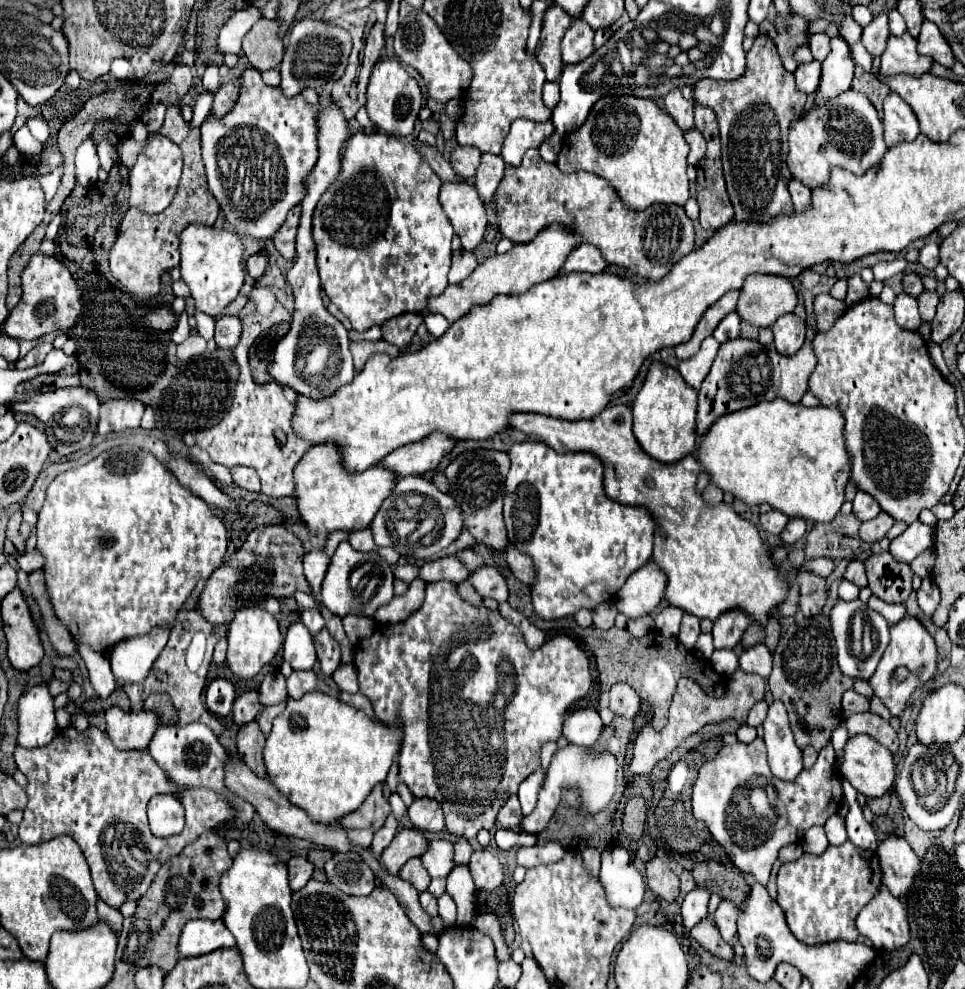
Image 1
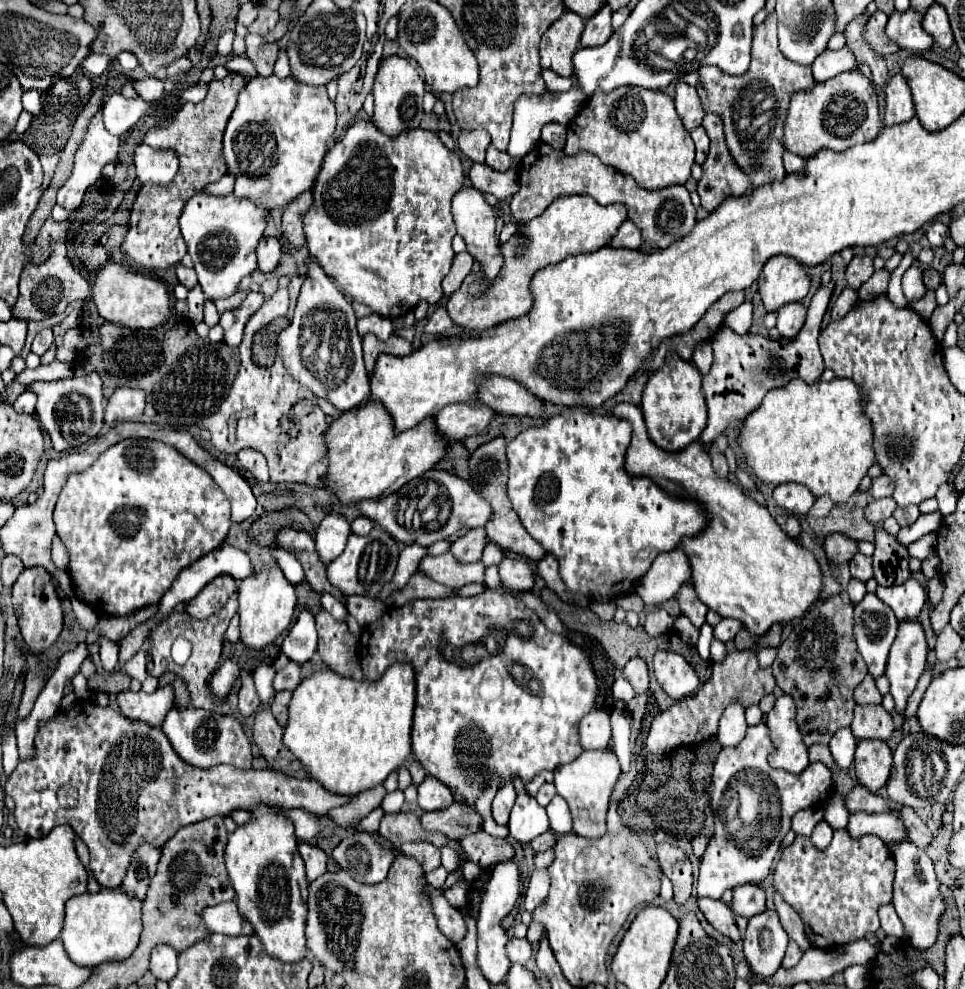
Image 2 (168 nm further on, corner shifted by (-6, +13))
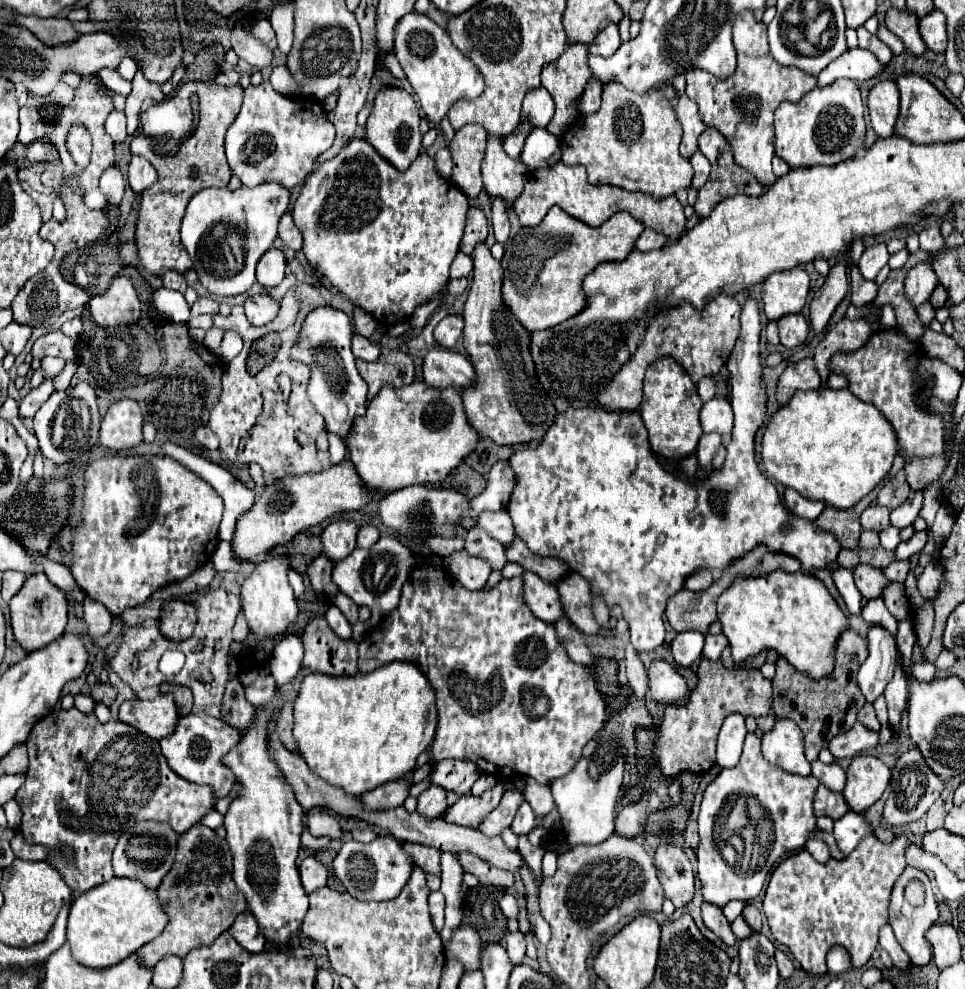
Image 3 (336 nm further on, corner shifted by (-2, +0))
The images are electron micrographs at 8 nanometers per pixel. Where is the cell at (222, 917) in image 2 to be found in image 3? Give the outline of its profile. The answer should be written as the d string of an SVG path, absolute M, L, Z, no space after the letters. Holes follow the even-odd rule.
M244 911L236 917L236 921L226 929L226 933L230 933L246 951L250 953L260 953L264 951L264 945L266 945L266 939L262 939L256 923L254 923L254 917Z

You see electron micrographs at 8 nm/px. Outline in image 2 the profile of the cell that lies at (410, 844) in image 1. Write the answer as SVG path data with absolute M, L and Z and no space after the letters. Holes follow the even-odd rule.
M454 802L446 810L424 812L422 828L424 830L438 830L452 840L458 840L466 834L478 832L484 826L484 818L478 810L466 802Z

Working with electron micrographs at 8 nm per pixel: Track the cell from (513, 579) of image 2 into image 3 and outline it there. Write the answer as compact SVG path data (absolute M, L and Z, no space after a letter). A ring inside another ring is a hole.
M530 571L522 575L522 581L524 581L524 601L538 619L554 623L554 619L560 619L564 615L562 605L558 603L558 593L554 591L552 583L542 581L538 575Z

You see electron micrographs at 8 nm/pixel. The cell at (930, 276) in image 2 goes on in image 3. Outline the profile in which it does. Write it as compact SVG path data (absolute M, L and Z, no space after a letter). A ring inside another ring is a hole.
M938 285L934 291L932 291L932 295L930 295L930 305L934 307L934 309L940 309L940 307L944 307L946 305L946 299L948 299L948 293L946 293L946 289L942 287L942 285Z

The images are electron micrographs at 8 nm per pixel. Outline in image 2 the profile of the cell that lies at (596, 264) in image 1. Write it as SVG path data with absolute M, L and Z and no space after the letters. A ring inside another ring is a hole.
M624 222L620 226L620 230L616 232L616 236L612 238L610 246L618 246L618 248L640 248L642 246L642 234L638 230L638 226L634 226L634 222Z

